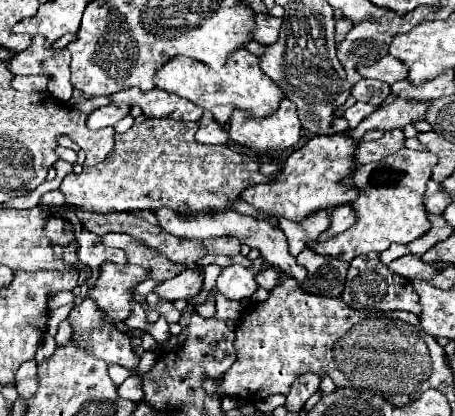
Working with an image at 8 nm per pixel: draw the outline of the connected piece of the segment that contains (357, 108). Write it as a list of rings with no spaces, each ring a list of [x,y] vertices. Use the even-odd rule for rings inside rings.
[[[354,103],[352,107],[348,107],[348,109],[344,111],[342,117],[348,121],[348,127],[354,129],[354,127],[356,127],[366,115],[370,115],[374,109],[376,109],[376,107],[370,105],[370,103]]]

